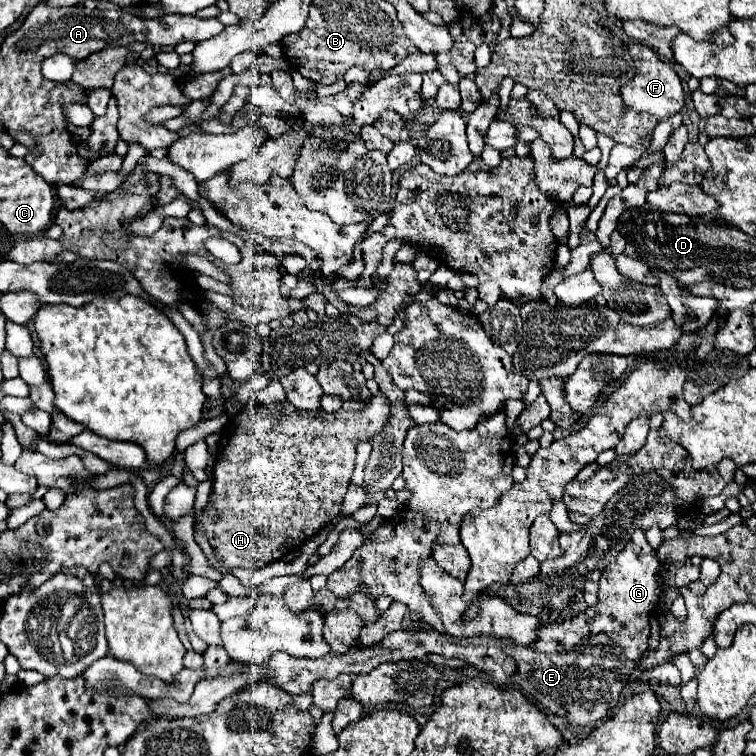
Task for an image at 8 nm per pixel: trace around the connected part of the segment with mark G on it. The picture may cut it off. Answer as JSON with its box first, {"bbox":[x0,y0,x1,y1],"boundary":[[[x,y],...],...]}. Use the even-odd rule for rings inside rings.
{"bbox":[532,528,664,660],"boundary":[[[636,528],[626,548],[602,570],[598,604],[586,608],[570,620],[542,626],[538,630],[538,644],[532,648],[546,654],[570,652],[578,648],[586,638],[604,632],[610,638],[620,638],[620,648],[630,660],[640,660],[640,656],[646,652],[650,618],[658,612],[662,594],[664,590],[660,586],[660,560],[656,556],[656,550],[646,542],[644,530]]]}

